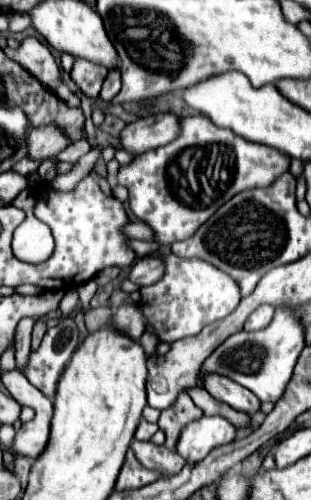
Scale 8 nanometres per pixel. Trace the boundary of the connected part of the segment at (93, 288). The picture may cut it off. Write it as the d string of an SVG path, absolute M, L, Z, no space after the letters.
M91 279L85 283L78 286L78 295L80 303L84 311L89 311L91 309L90 301L98 290L98 285Z

